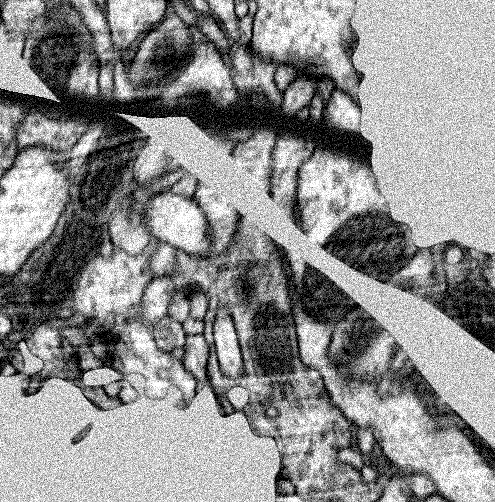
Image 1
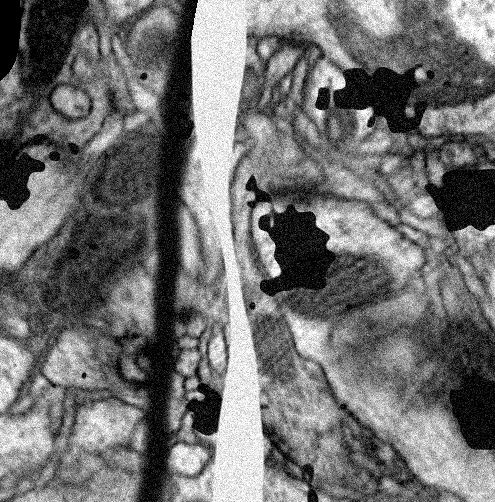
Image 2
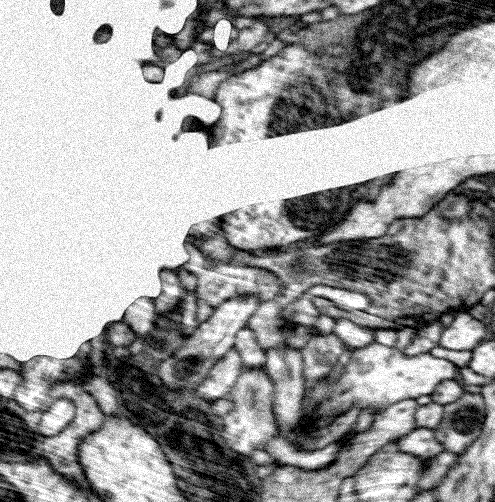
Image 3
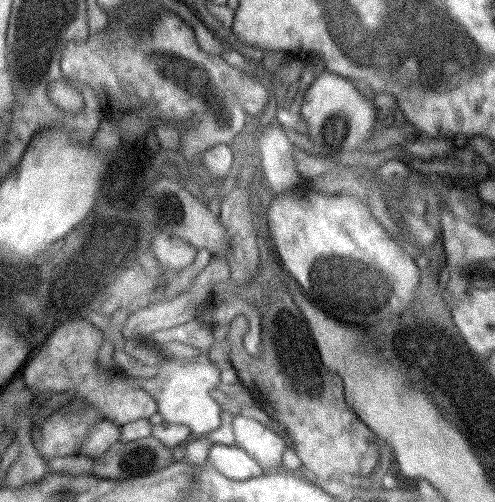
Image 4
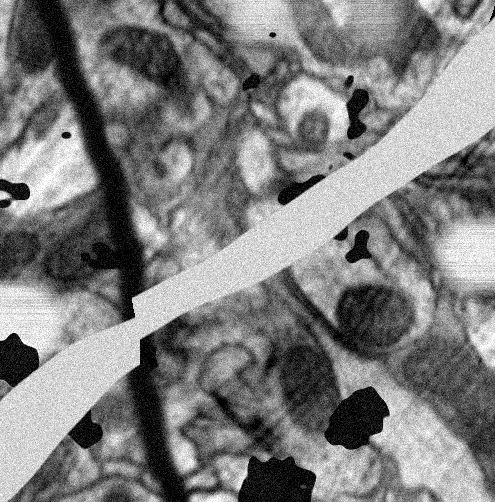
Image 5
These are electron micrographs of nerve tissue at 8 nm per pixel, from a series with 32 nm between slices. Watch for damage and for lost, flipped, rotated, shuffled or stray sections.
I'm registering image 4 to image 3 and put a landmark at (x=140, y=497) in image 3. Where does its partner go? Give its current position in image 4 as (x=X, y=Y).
(x=27, y=214)

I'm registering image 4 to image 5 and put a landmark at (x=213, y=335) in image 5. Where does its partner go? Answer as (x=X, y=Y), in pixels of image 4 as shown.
(x=230, y=309)

